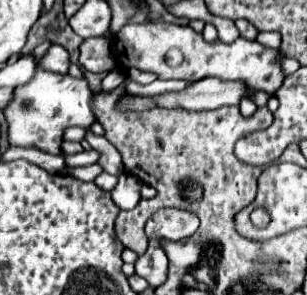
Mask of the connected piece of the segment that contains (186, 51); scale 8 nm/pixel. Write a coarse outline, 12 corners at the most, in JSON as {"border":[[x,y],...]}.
{"border":[[127,24],[117,66],[161,80],[241,80],[275,94],[281,50],[207,44],[189,26]]}

